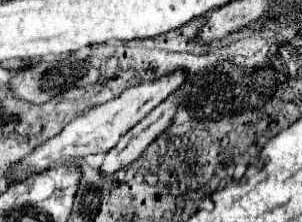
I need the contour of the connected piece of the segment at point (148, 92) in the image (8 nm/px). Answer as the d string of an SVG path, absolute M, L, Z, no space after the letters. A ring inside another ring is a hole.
M176 71L164 79L156 79L156 81L144 81L136 87L130 87L126 89L120 97L104 103L104 105L98 105L94 107L90 113L74 119L72 123L68 123L68 127L64 127L64 131L56 137L52 137L52 141L44 143L44 147L36 147L36 151L24 159L22 165L16 167L18 171L18 179L22 177L28 177L28 175L34 175L38 171L44 171L52 165L58 165L62 159L66 157L72 157L72 155L78 155L78 157L85 157L87 163L96 170L99 170L106 153L114 147L114 143L124 135L128 133L138 121L142 121L156 105L160 105L170 93L174 93L174 89L184 83L186 79L186 73L184 71Z

